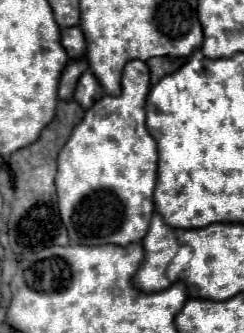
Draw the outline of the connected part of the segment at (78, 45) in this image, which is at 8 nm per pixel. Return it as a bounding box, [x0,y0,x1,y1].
[61,26,85,58]

